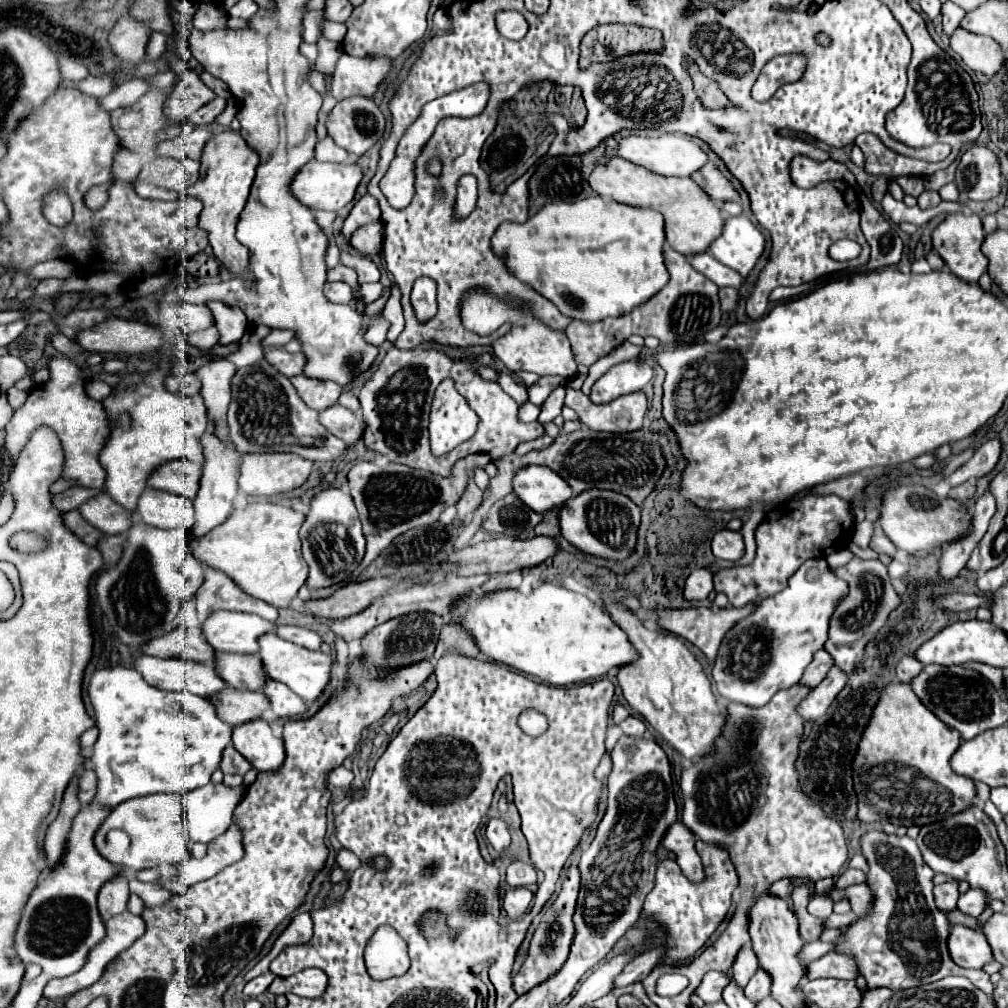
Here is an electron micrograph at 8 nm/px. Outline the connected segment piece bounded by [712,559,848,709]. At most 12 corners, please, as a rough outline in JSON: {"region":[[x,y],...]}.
{"region":[[804,561],[730,629],[718,693],[756,709],[796,685],[848,585]]}

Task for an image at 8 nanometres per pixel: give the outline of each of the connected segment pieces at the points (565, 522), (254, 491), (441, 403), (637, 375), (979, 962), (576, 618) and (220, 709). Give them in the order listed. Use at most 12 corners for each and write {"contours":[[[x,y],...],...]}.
{"contours":[[[592,489],[560,511],[562,537],[612,563],[636,547],[640,507]],[[244,453],[248,495],[300,487],[312,461],[296,453]],[[446,379],[434,393],[430,445],[444,455],[476,433],[478,415]],[[624,361],[610,367],[592,387],[590,401],[642,391],[650,365]],[[952,925],[948,951],[956,965],[980,969],[992,959],[984,933]],[[542,583],[470,593],[482,655],[562,687],[638,659],[604,607]],[[226,687],[210,703],[228,725],[248,723],[270,707],[260,691]]]}

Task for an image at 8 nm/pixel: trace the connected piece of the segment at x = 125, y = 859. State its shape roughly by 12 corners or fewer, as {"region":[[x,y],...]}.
{"region":[[154,793],[110,811],[94,837],[116,867],[190,859],[184,797]]}

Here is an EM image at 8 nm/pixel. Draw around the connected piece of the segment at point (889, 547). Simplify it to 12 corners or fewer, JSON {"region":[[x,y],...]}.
{"region":[[874,527],[870,549],[876,553],[894,553],[894,545],[880,527]]}

